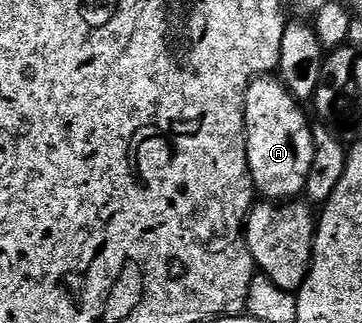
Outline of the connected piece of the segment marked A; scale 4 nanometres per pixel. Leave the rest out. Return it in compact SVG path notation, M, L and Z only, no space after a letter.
M265 73L250 82L245 93L245 147L249 178L256 193L265 200L293 200L304 191L307 172L311 172L311 160L315 160L313 126L304 114L302 103L281 83L280 77Z

